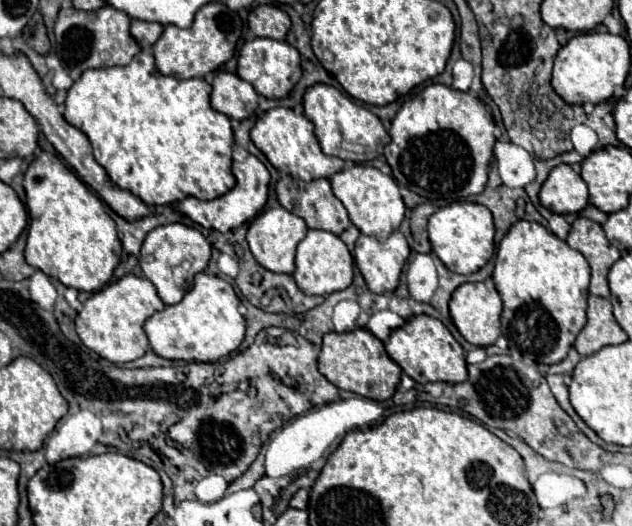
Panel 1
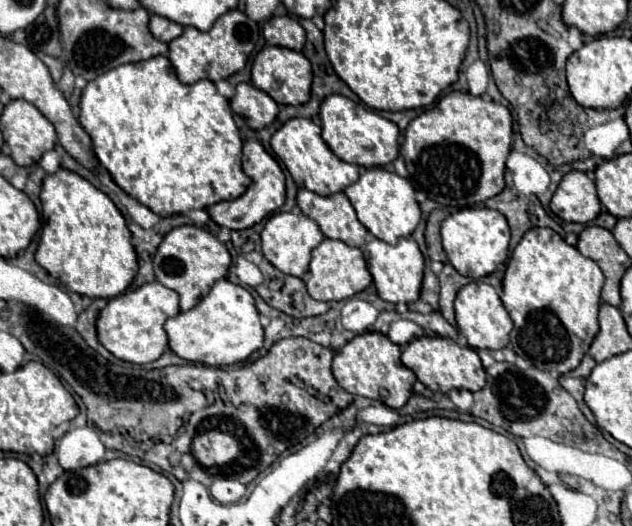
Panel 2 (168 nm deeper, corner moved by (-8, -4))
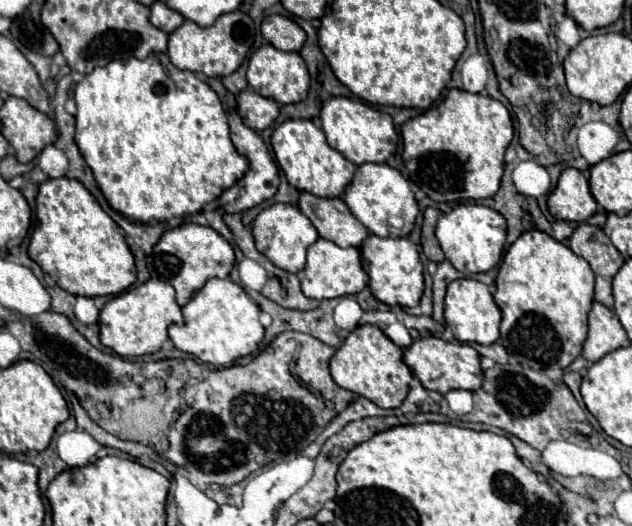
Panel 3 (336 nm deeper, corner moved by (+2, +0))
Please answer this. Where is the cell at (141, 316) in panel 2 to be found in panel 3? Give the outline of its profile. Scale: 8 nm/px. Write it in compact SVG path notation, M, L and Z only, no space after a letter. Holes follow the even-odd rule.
M148 279L146 283L128 289L126 293L114 295L100 311L100 343L112 349L120 357L138 357L156 353L168 339L168 325L182 323L180 307L174 299L174 287L164 281Z

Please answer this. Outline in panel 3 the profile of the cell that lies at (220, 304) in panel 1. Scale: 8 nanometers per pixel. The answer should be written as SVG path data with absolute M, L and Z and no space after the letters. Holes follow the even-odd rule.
M208 279L206 285L182 307L184 323L172 323L168 337L176 349L198 357L216 367L228 367L232 361L254 353L264 337L264 327L258 321L260 309L244 293L240 285L230 279Z

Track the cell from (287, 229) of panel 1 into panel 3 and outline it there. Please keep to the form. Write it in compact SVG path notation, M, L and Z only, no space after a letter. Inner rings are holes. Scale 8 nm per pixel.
M274 203L266 207L254 221L254 241L256 249L266 255L276 267L288 271L288 273L298 273L306 265L306 249L318 239L316 227L310 223L306 215L296 205L286 205L286 203Z

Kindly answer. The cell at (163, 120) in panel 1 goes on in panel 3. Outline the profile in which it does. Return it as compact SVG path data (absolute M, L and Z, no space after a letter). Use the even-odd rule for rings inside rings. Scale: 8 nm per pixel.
M150 53L144 61L132 57L128 61L112 61L106 67L96 67L90 75L86 75L78 83L78 97L76 97L76 89L74 89L74 101L76 101L76 143L78 143L78 149L80 149L82 157L86 159L86 163L90 165L90 169L96 177L102 193L106 195L110 207L120 211L130 221L136 221L136 223L146 223L150 219L168 221L172 217L184 217L184 215L198 213L202 209L202 205L218 199L222 191L226 191L238 179L242 179L244 171L248 169L248 161L242 155L236 153L236 149L230 141L228 119L226 119L226 113L222 109L222 103L220 103L218 95L204 81L200 81L192 71L176 69L170 63L166 53Z

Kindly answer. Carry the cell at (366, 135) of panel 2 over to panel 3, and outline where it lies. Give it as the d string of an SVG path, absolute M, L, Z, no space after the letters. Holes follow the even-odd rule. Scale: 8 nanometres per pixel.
M330 97L328 101L324 101L320 109L320 119L328 145L340 151L354 165L386 163L388 157L398 147L398 135L394 131L392 117L365 102L348 97ZM388 143L390 143L390 153L388 153Z

